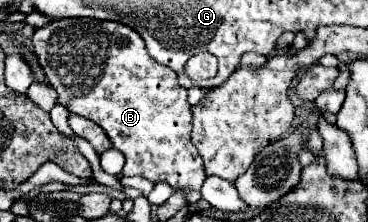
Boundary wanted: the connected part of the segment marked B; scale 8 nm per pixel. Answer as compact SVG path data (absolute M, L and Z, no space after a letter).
M55 20L43 28L37 28L33 38L33 54L43 68L43 74L59 94L59 104L69 112L85 116L99 124L113 146L125 154L123 176L143 176L151 182L167 182L173 190L187 190L187 204L201 200L201 184L205 180L203 160L191 144L191 106L187 102L187 90L179 86L177 74L155 62L143 38L119 22L107 20Z

